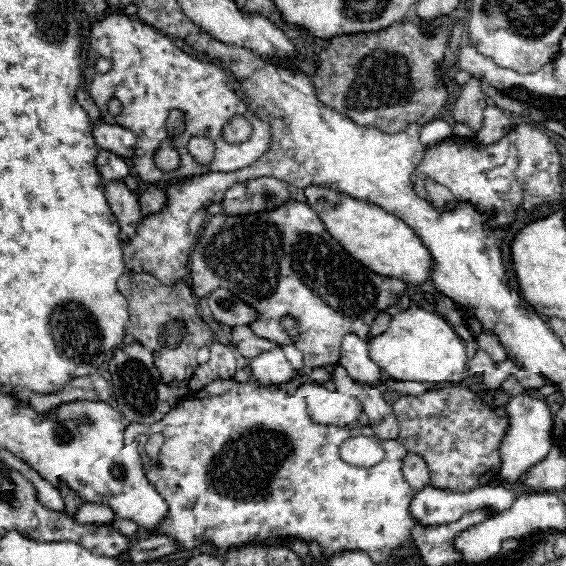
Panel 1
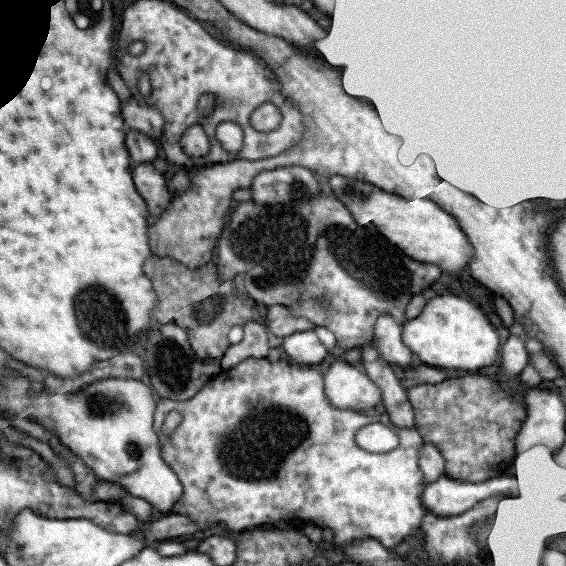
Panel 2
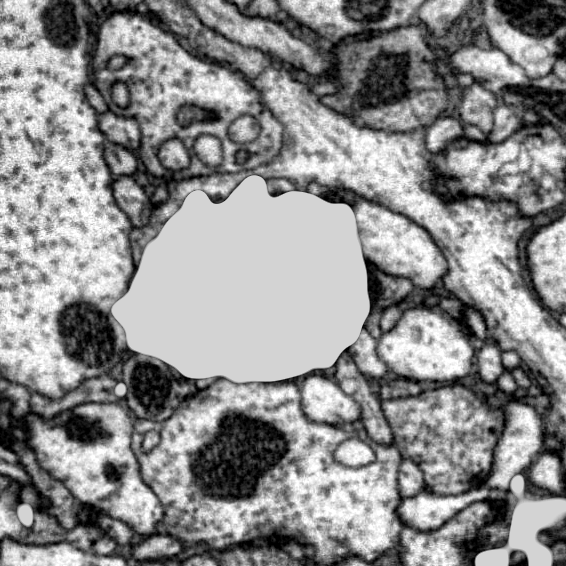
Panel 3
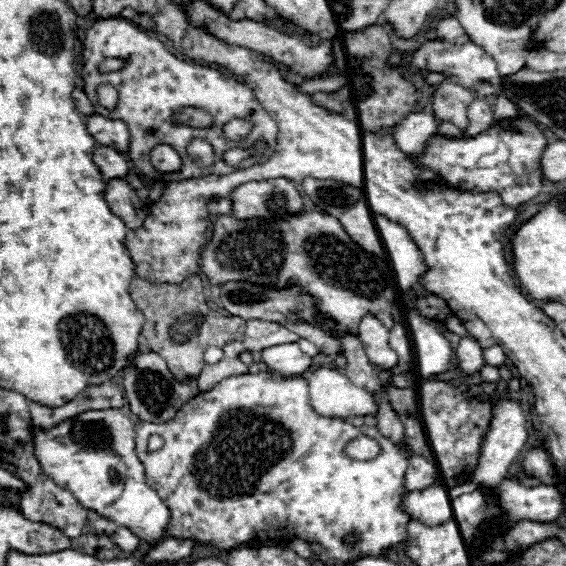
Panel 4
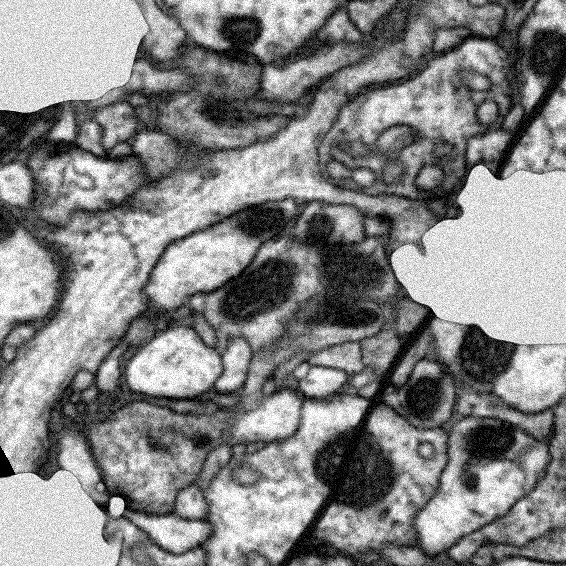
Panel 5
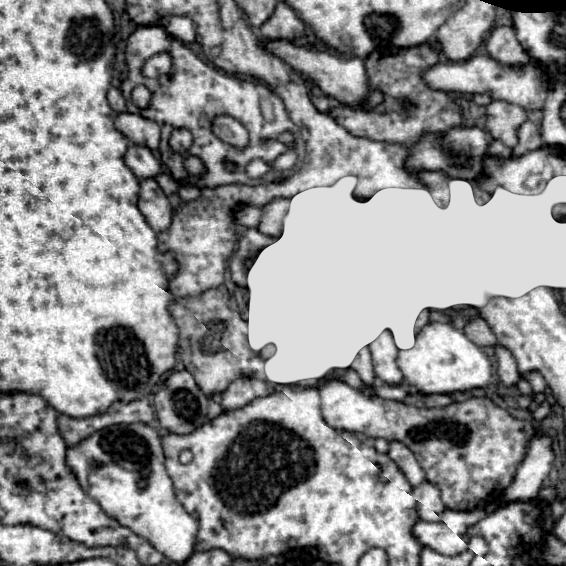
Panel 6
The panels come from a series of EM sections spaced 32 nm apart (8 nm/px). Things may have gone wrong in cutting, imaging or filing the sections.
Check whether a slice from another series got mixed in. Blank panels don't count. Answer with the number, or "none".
none

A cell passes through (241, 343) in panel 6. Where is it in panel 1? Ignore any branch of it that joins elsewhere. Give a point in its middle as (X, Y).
(165, 319)

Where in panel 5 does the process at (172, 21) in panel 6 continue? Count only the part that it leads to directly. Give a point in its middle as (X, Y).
(445, 39)

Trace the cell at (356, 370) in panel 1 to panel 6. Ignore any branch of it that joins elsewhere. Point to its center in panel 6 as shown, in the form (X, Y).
(384, 347)

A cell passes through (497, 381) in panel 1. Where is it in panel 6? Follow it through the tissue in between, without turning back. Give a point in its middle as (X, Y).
(508, 374)

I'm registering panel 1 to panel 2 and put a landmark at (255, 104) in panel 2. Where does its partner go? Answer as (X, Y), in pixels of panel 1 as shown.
(226, 117)

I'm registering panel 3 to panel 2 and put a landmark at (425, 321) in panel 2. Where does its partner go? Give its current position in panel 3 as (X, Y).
(399, 334)

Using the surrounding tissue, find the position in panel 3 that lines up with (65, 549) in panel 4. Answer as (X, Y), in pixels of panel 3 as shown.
(60, 542)

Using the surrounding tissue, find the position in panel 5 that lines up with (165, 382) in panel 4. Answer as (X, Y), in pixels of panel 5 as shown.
(414, 389)

